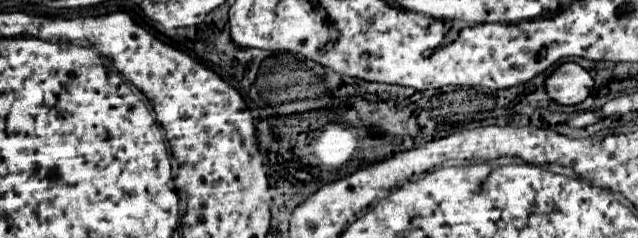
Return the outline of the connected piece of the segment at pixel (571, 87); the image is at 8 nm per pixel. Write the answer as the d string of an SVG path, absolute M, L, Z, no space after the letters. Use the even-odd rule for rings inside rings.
M562 63L548 79L546 91L560 105L582 103L594 87L594 79L578 63Z

